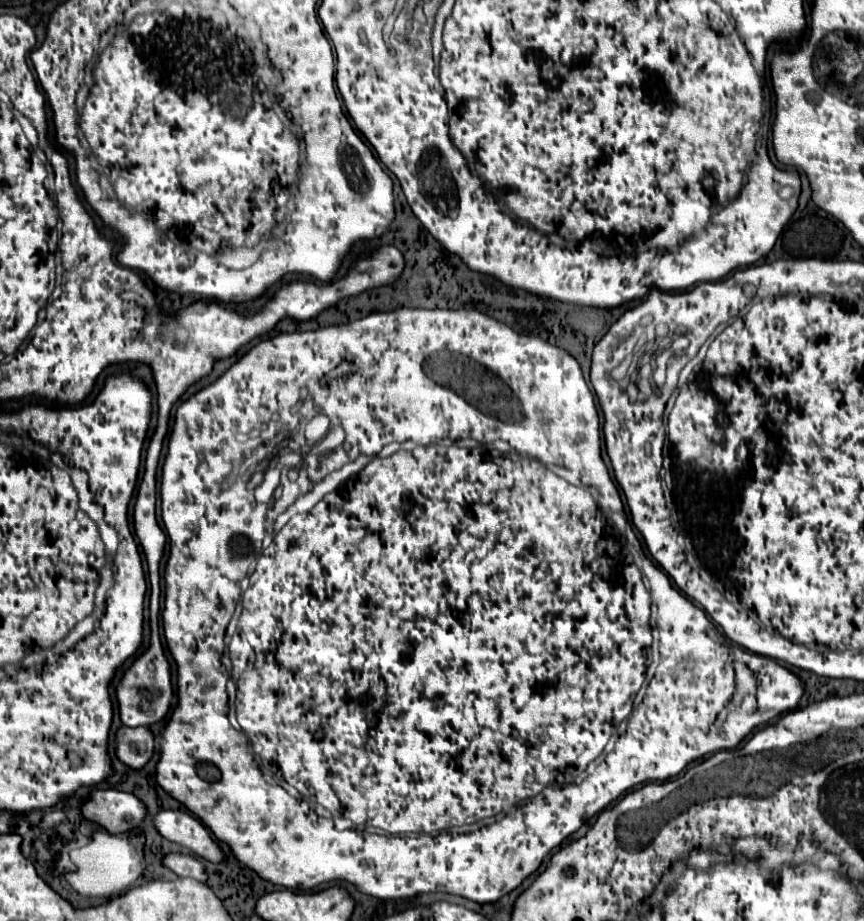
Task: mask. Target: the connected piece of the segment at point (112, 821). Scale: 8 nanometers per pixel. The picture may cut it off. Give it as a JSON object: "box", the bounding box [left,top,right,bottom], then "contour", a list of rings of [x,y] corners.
{"box":[81,789,145,833],"contour":[[[97,789],[81,805],[85,819],[99,823],[109,833],[133,829],[145,817],[145,805],[131,793],[117,789]]]}

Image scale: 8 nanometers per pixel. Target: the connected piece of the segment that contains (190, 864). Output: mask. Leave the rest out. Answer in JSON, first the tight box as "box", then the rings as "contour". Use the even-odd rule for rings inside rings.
{"box":[163,853,207,883],"contour":[[[169,853],[163,857],[163,865],[171,869],[177,877],[191,877],[201,883],[207,881],[207,873],[201,861],[197,861],[191,855],[179,855],[179,853]]]}

